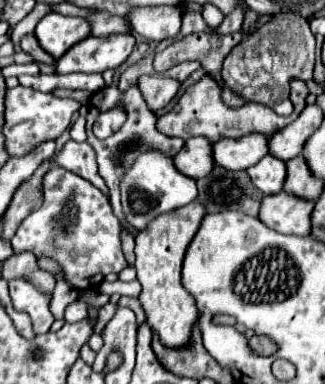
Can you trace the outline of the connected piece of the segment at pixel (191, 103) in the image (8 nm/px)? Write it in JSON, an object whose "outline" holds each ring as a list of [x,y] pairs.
{"outline":[[[204,75],[196,85],[190,85],[184,95],[178,99],[176,107],[168,113],[164,113],[158,119],[158,129],[166,135],[172,137],[182,137],[182,139],[190,139],[190,137],[206,137],[210,143],[230,137],[230,139],[238,139],[250,133],[262,133],[262,135],[272,135],[280,129],[284,129],[288,123],[292,123],[300,111],[306,107],[306,95],[309,90],[306,83],[302,80],[292,80],[290,82],[290,101],[294,105],[294,113],[290,117],[280,117],[276,115],[270,107],[260,105],[260,103],[246,103],[246,107],[238,107],[232,109],[222,101],[222,91],[218,87],[218,83],[214,83],[214,79],[210,75]]]}

